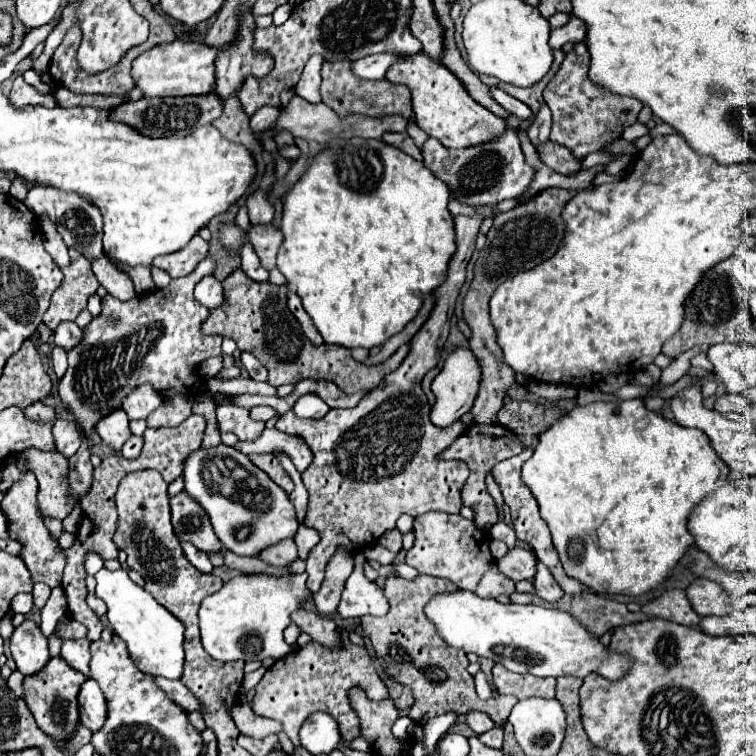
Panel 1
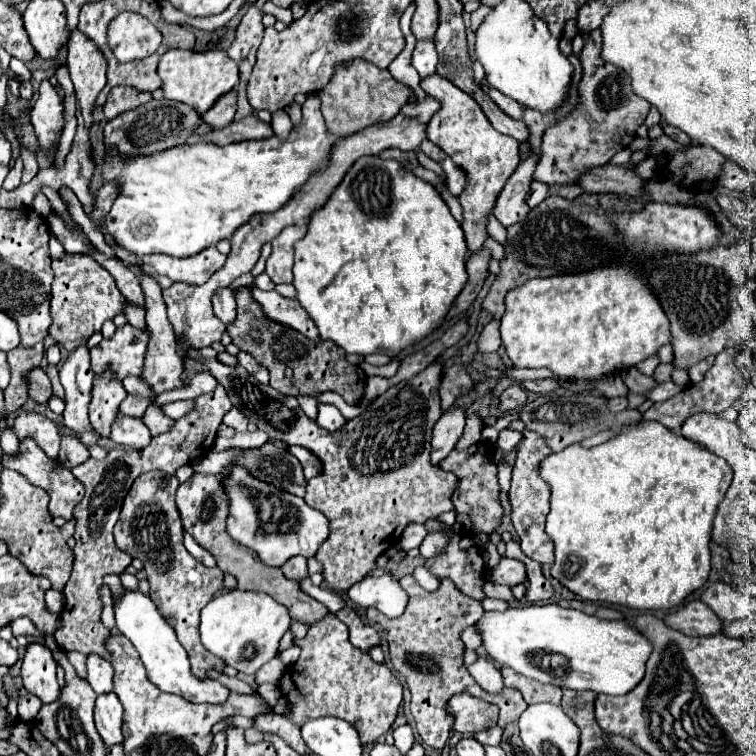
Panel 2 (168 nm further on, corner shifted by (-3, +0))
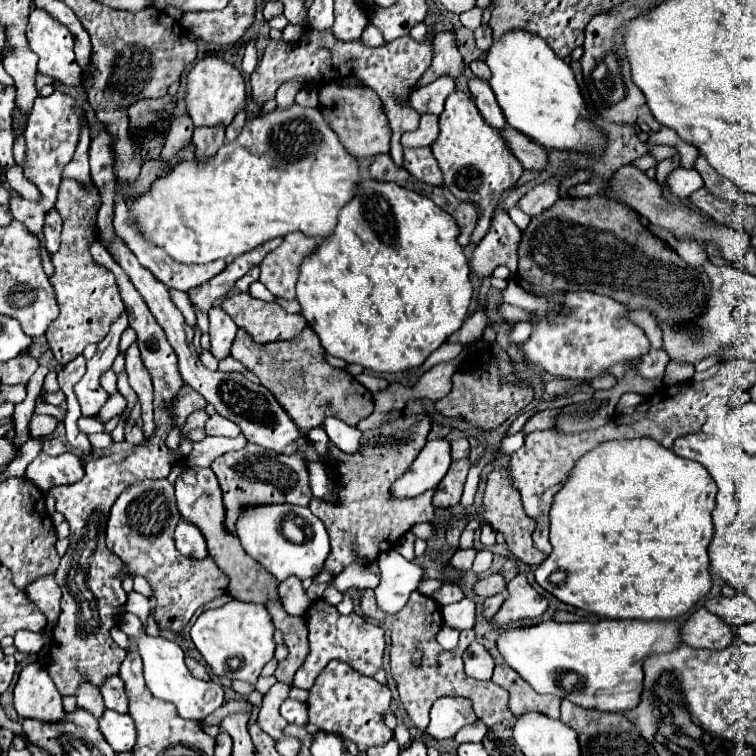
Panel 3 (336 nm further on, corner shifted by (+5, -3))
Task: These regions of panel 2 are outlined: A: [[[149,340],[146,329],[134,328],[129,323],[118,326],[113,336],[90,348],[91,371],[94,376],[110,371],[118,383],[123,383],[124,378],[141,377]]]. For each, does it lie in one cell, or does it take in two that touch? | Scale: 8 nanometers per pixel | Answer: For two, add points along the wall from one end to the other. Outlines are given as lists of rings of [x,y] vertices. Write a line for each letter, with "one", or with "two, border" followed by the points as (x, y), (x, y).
A: one

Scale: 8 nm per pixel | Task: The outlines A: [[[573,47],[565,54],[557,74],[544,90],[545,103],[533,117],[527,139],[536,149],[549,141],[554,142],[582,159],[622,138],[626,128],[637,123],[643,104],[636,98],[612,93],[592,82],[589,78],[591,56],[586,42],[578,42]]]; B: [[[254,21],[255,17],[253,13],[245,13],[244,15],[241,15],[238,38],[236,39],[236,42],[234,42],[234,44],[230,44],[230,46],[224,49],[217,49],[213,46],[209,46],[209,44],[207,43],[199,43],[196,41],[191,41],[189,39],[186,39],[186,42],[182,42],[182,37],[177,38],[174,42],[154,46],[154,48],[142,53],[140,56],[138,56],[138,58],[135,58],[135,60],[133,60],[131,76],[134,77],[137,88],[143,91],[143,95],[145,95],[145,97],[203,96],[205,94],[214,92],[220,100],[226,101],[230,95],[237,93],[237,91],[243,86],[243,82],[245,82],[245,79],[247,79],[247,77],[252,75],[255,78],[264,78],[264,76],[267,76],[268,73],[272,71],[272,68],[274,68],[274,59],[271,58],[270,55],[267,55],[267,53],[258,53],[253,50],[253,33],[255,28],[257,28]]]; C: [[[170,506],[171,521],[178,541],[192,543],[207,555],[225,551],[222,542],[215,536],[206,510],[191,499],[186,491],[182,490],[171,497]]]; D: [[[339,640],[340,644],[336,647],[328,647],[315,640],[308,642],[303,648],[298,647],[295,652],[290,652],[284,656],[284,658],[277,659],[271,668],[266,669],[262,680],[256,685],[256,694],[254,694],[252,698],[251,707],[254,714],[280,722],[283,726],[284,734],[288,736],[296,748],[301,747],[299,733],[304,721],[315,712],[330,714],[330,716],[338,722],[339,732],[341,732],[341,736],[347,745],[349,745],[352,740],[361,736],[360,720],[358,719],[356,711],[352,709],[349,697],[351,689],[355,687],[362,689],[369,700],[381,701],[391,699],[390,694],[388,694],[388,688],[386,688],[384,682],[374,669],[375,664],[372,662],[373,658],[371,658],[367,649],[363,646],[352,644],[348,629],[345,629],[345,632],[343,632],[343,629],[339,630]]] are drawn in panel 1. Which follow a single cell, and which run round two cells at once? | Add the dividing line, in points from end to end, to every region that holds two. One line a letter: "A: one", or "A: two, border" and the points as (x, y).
A: two, border (545, 102), (551, 111), (550, 140)
B: two, border (218, 49), (214, 63), (215, 84), (213, 91)
C: one
D: one

